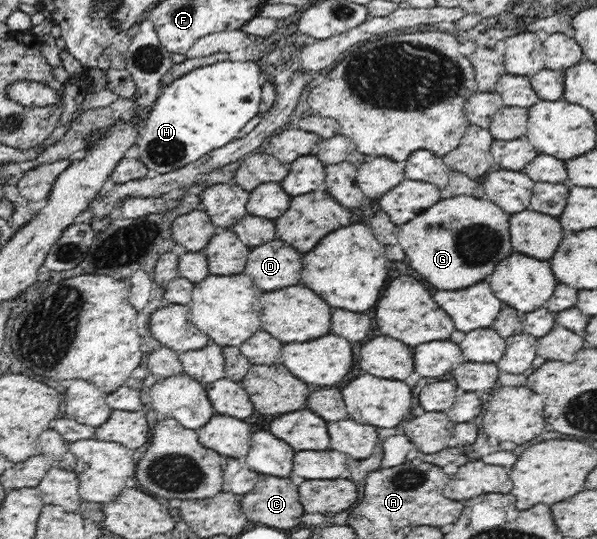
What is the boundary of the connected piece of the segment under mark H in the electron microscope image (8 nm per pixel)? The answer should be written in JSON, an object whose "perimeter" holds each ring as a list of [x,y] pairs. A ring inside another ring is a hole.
{"perimeter":[[[225,60],[189,71],[173,81],[148,113],[141,139],[137,142],[141,163],[159,174],[169,173],[233,141],[251,117],[259,112],[262,101],[259,73],[261,65],[258,62]]]}

